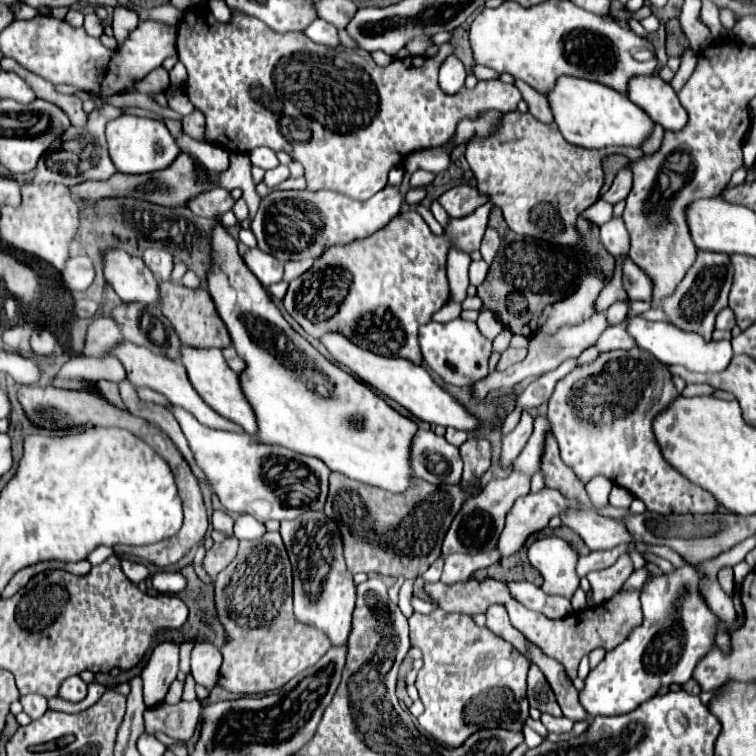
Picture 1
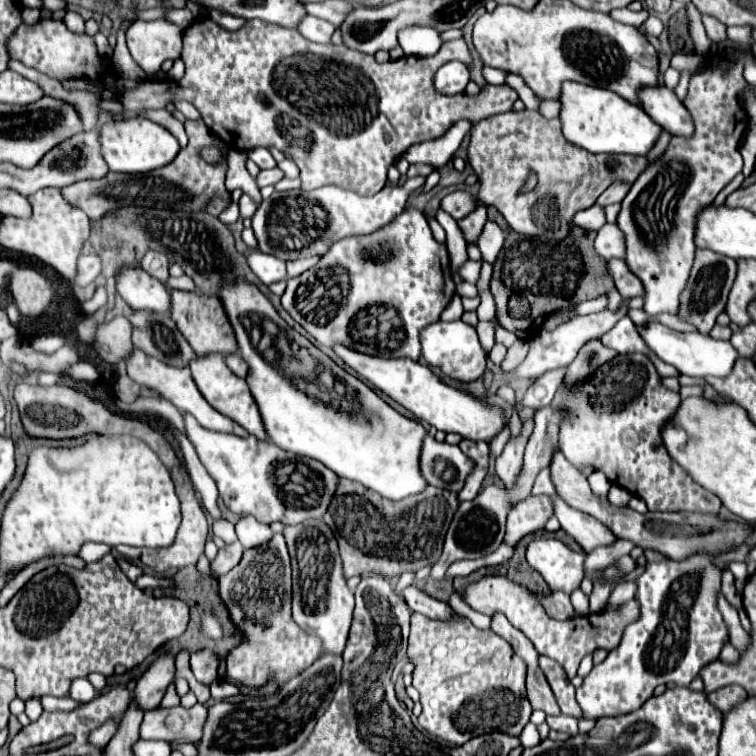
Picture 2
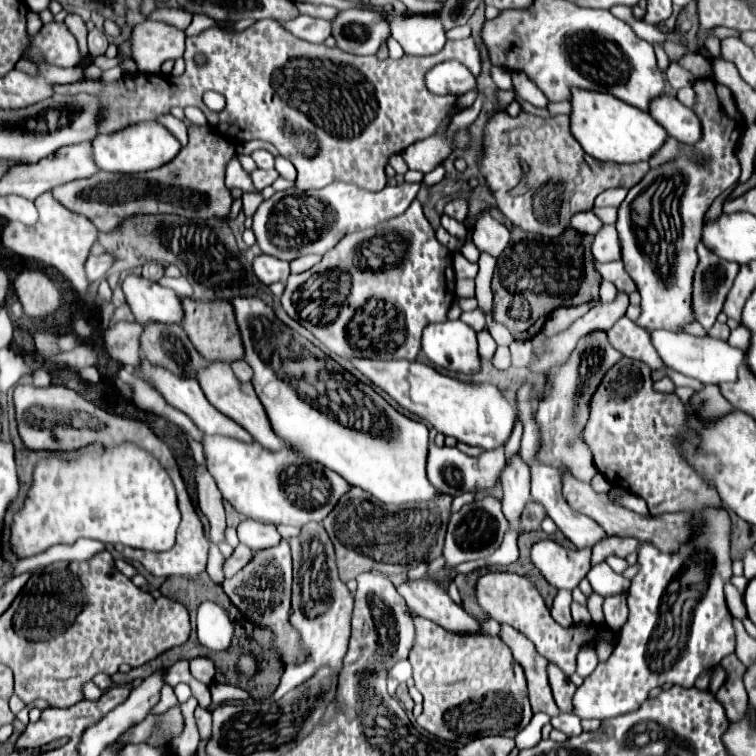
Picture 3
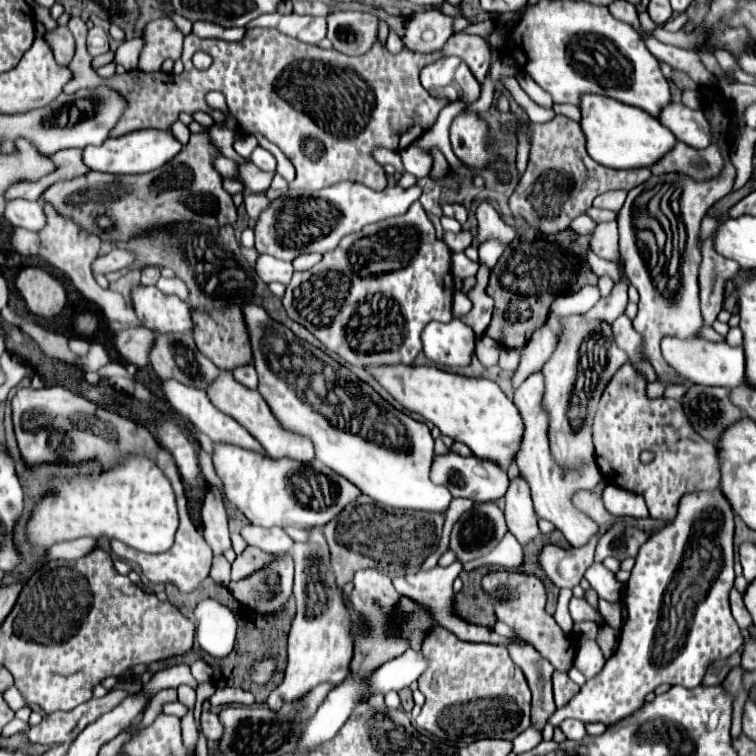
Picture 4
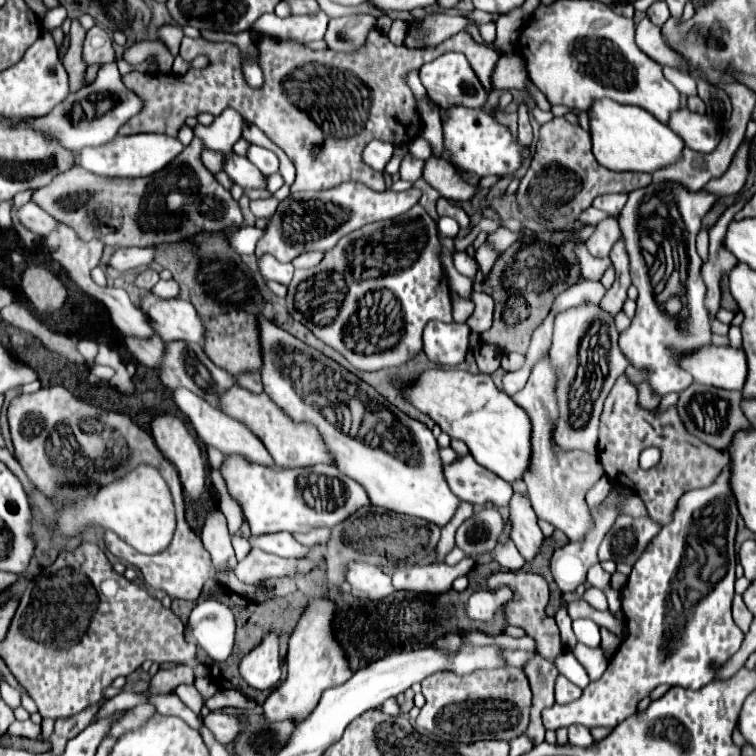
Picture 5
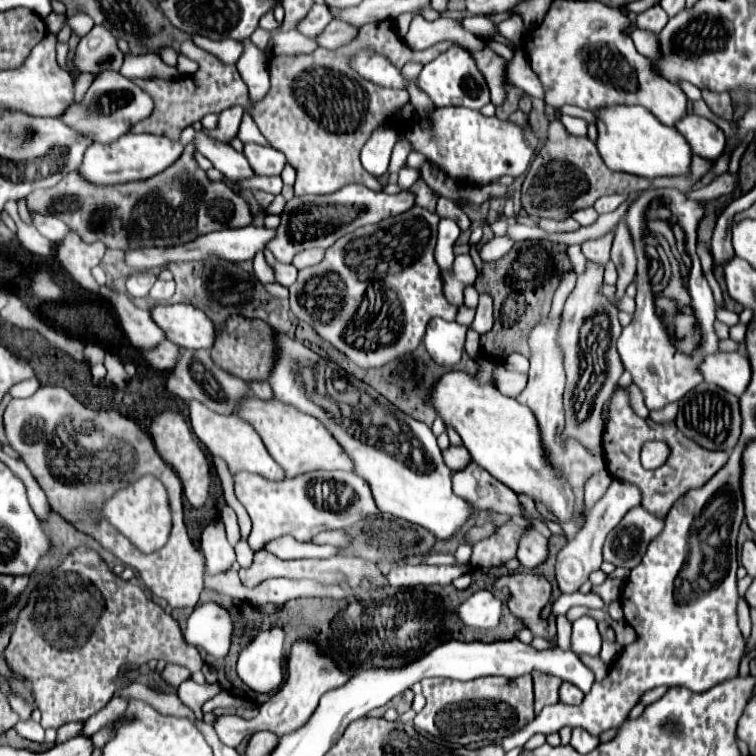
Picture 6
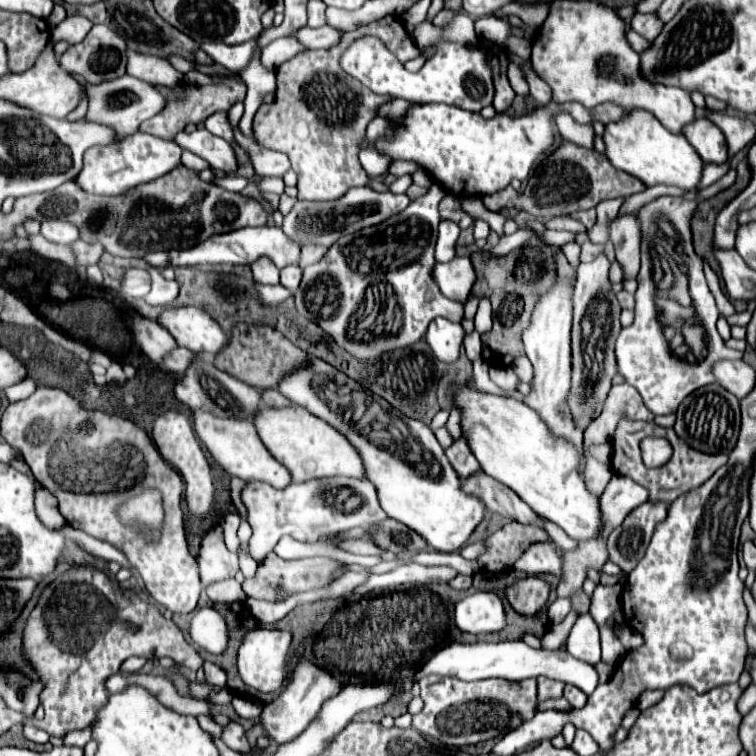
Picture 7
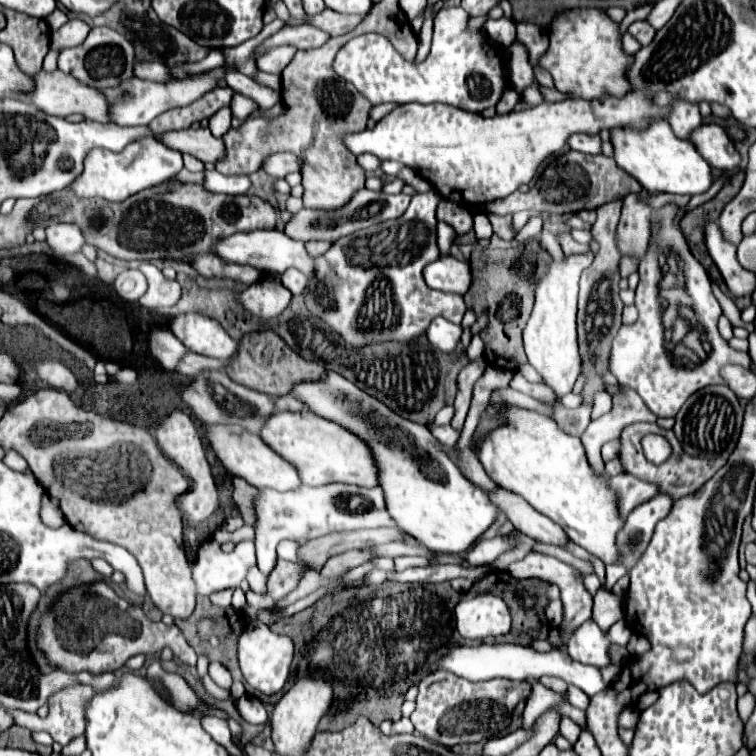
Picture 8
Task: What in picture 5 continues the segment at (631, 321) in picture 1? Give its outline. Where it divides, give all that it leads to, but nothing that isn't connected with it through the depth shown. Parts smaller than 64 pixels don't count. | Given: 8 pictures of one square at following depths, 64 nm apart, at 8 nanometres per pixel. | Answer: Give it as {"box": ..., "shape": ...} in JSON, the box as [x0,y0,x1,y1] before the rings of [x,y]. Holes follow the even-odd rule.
{"box":[680,346,748,392],"shape":[[[708,346],[684,356],[680,366],[700,384],[738,392],[744,388],[748,376],[748,364],[742,348]]]}

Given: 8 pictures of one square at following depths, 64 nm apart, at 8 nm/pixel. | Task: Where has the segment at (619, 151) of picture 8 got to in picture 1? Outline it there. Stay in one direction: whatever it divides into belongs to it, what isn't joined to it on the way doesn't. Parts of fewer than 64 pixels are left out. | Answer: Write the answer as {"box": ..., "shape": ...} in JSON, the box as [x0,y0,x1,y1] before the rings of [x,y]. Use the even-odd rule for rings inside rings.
{"box":[548,76,654,150],"shape":[[[562,76],[558,84],[548,94],[554,122],[558,124],[562,136],[576,146],[584,146],[590,150],[602,150],[608,146],[630,146],[642,148],[642,144],[650,138],[654,130],[654,122],[642,108],[630,102],[624,94],[614,92],[612,88],[602,88],[602,84],[594,84],[588,80]]]}

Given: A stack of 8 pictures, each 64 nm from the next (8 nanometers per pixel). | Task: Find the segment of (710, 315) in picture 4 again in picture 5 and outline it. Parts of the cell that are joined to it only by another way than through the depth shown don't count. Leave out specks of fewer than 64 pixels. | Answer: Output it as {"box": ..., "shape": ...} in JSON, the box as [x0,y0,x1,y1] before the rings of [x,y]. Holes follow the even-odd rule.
{"box":[702,198,750,316],"shape":[[[744,198],[740,202],[736,202],[734,206],[730,206],[720,218],[718,222],[714,224],[714,228],[710,230],[710,256],[708,256],[708,262],[702,266],[702,276],[704,276],[704,282],[706,282],[706,288],[708,288],[708,296],[706,296],[706,306],[710,308],[710,314],[714,316],[716,310],[720,308],[720,276],[724,272],[730,272],[734,268],[734,264],[738,262],[736,256],[726,250],[724,246],[724,236],[726,236],[726,228],[728,224],[732,222],[734,214],[746,206],[750,198]]]}

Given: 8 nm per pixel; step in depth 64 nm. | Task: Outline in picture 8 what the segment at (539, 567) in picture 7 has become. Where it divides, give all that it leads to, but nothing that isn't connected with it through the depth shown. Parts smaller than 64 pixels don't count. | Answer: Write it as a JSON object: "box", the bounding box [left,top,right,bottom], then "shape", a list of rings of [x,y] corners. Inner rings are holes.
{"box":[508,552,592,648],"shape":[[[530,552],[526,554],[520,562],[514,562],[508,566],[508,572],[512,574],[512,578],[516,580],[532,580],[538,578],[546,584],[554,584],[560,588],[560,600],[562,600],[562,610],[564,610],[564,618],[562,618],[562,646],[566,648],[570,634],[574,634],[574,628],[578,628],[578,624],[584,624],[586,620],[592,618],[592,594],[586,590],[584,586],[584,574],[574,568],[572,564],[566,564],[558,558],[546,556],[546,554],[538,554],[538,552]]]}

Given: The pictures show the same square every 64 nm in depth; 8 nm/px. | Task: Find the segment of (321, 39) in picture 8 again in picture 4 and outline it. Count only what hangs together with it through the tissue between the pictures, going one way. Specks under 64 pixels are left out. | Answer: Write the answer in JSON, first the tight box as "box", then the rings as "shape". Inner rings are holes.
{"box":[328,12,378,56],"shape":[[[336,12],[328,16],[328,40],[348,56],[364,54],[378,36],[378,18],[366,12]]]}

